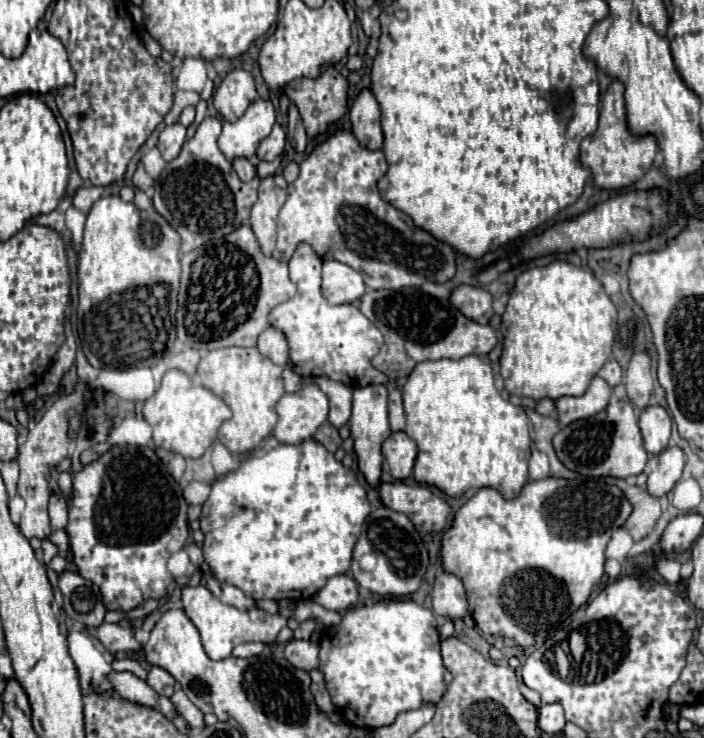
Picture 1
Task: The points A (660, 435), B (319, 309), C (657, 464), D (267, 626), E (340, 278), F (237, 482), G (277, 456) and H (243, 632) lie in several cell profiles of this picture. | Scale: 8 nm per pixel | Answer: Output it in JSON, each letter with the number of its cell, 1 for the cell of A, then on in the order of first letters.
{"A":1,"B":2,"C":3,"D":4,"E":5,"F":6,"G":6,"H":4}

